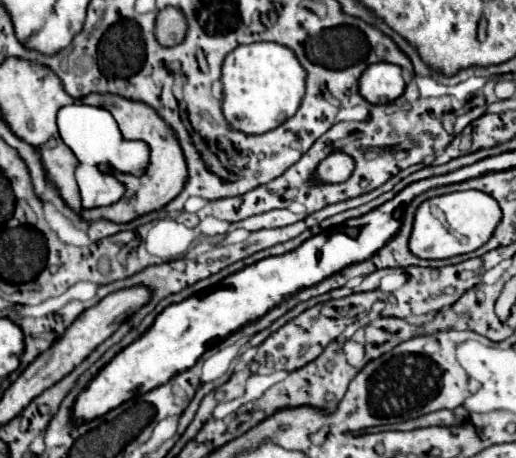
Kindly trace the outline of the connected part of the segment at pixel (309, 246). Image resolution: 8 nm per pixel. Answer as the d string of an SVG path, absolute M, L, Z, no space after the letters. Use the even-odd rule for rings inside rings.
M386 203L378 209L348 219L342 225L322 231L306 239L300 247L278 257L266 257L258 263L244 267L238 273L228 275L218 289L196 293L180 303L166 307L154 321L154 325L132 345L122 349L84 389L74 403L74 419L78 423L92 421L120 403L148 393L150 389L166 383L174 375L190 369L198 357L214 347L216 341L236 333L246 323L252 323L274 309L282 299L294 295L300 289L312 287L326 277L342 271L352 263L370 259L382 249L400 229L400 219L386 219Z

